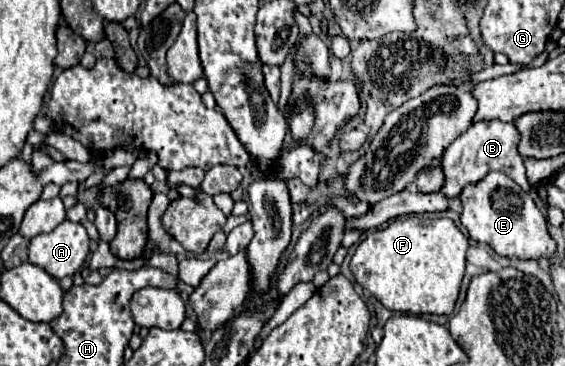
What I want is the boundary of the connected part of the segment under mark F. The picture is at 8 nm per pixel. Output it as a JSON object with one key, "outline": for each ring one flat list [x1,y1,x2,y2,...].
{"outline":[[447,217,441,219,397,219,387,229,369,233,361,245,355,249,351,259,351,271,357,283,379,299,387,309,407,313,407,315,451,315,459,297,461,281,465,275,465,253,469,249,467,237,455,227]]}

